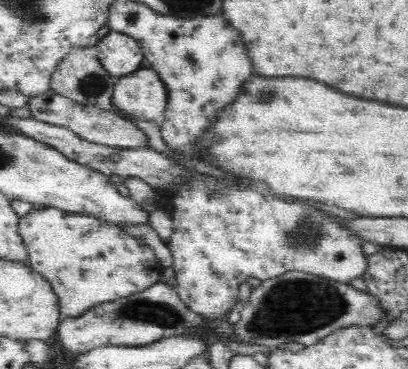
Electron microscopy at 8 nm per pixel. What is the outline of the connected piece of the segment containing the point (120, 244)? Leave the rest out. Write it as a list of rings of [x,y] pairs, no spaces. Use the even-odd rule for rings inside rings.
[[[46,207],[32,209],[21,217],[18,223],[18,233],[28,257],[26,264],[51,283],[59,301],[59,314],[64,320],[68,317],[80,317],[93,305],[128,297],[131,293],[142,291],[160,281],[159,277],[164,268],[154,251],[144,240],[123,231],[116,224],[94,216]]]

